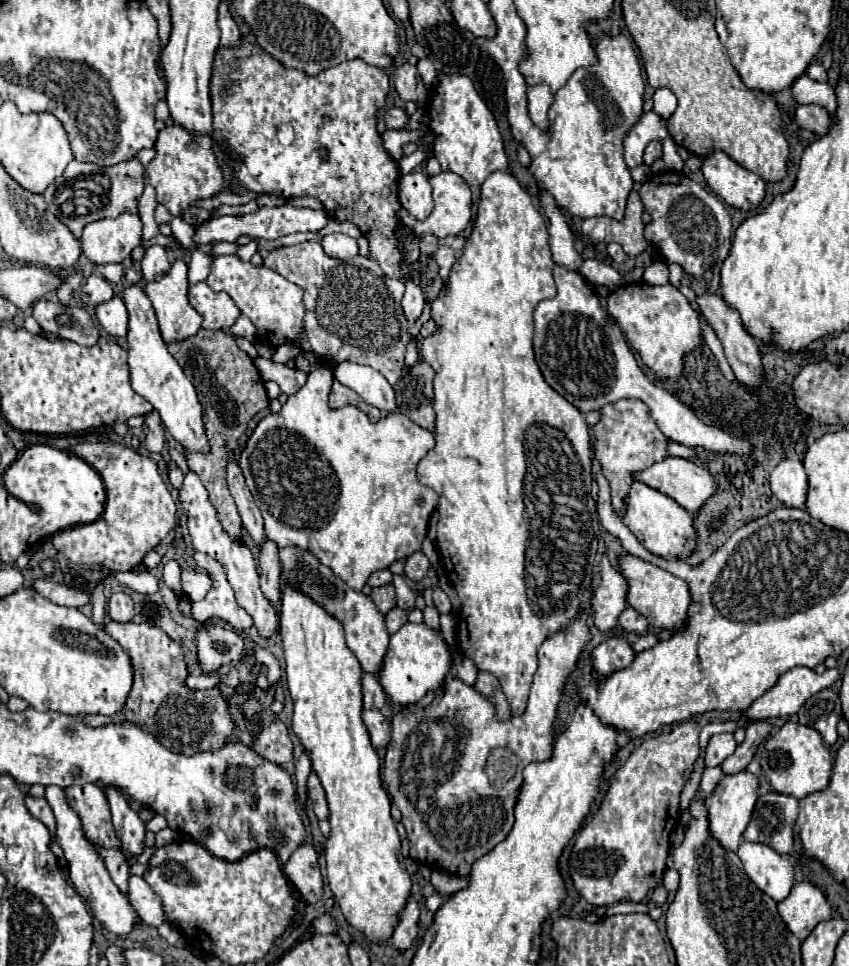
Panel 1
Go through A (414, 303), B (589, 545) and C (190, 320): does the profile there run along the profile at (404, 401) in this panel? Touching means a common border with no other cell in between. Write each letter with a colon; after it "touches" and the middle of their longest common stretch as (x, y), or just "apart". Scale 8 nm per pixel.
A: apart
B: touches (433, 390)
C: apart

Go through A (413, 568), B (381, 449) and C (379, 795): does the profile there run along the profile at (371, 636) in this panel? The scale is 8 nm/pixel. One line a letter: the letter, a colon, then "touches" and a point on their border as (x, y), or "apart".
A: apart
B: touches (323, 564)
C: touches (332, 617)

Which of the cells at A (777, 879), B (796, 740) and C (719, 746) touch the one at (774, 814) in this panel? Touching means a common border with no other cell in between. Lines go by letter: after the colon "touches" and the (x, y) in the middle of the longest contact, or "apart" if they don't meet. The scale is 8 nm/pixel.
A: touches (769, 846)
B: touches (785, 794)
C: apart

